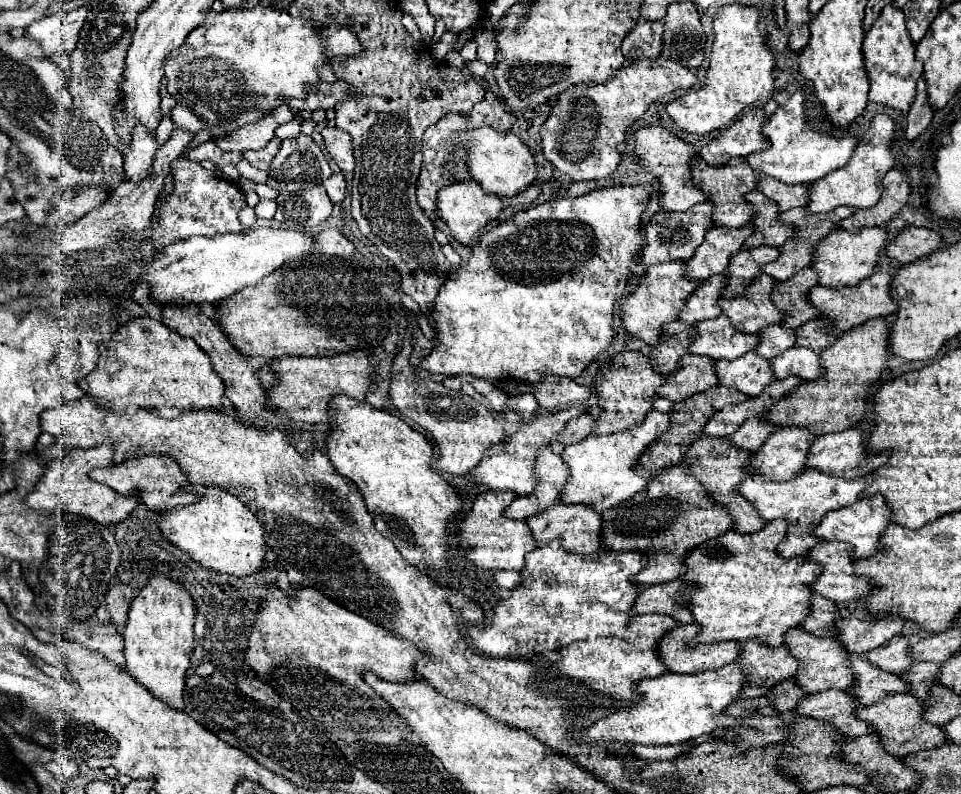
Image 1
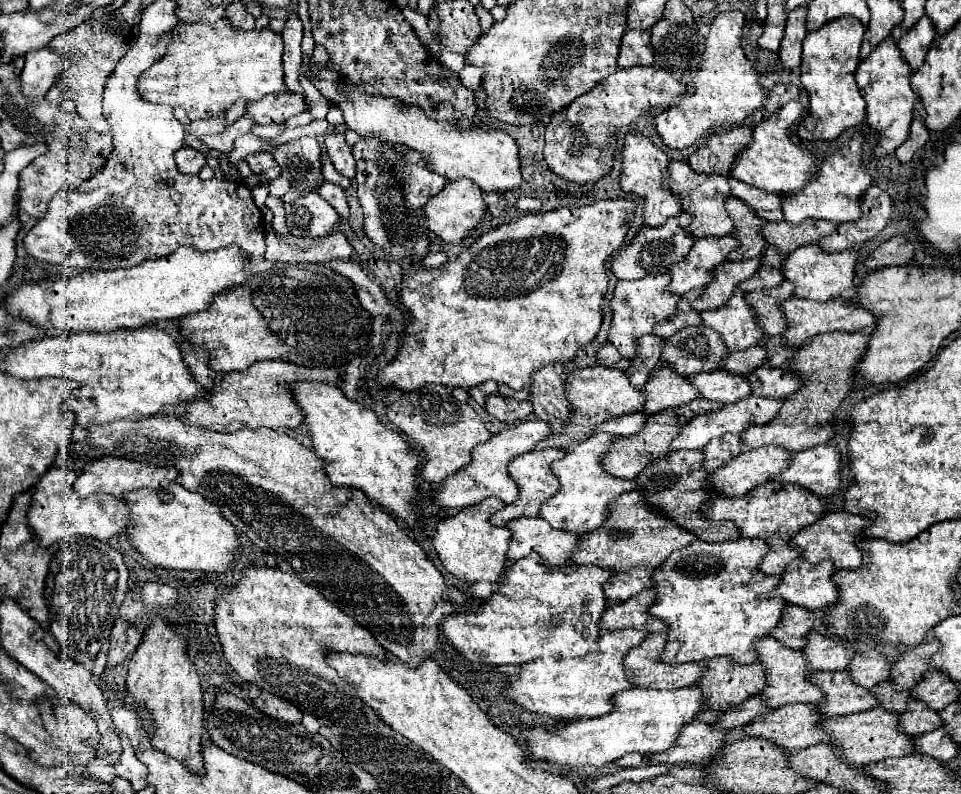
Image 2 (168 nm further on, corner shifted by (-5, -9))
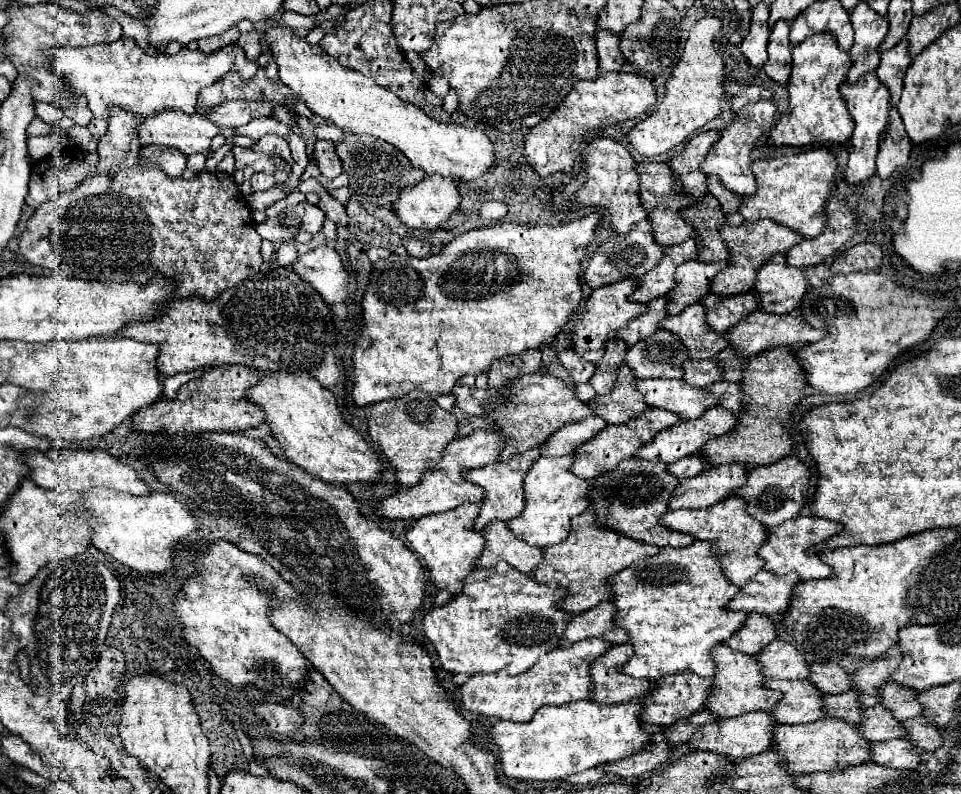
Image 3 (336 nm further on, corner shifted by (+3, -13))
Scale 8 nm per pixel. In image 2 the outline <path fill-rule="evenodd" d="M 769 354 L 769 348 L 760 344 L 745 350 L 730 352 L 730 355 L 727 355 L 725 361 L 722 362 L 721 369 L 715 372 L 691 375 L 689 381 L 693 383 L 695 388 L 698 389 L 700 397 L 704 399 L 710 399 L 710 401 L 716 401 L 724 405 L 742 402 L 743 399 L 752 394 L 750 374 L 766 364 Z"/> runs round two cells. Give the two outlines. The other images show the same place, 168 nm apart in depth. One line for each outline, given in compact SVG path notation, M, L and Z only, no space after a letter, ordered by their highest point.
M760 344L745 350L730 352L722 362L721 369L749 377L753 371L766 364L769 354L769 348Z
M724 369L691 375L689 381L698 389L700 397L724 405L742 402L752 394L748 376Z

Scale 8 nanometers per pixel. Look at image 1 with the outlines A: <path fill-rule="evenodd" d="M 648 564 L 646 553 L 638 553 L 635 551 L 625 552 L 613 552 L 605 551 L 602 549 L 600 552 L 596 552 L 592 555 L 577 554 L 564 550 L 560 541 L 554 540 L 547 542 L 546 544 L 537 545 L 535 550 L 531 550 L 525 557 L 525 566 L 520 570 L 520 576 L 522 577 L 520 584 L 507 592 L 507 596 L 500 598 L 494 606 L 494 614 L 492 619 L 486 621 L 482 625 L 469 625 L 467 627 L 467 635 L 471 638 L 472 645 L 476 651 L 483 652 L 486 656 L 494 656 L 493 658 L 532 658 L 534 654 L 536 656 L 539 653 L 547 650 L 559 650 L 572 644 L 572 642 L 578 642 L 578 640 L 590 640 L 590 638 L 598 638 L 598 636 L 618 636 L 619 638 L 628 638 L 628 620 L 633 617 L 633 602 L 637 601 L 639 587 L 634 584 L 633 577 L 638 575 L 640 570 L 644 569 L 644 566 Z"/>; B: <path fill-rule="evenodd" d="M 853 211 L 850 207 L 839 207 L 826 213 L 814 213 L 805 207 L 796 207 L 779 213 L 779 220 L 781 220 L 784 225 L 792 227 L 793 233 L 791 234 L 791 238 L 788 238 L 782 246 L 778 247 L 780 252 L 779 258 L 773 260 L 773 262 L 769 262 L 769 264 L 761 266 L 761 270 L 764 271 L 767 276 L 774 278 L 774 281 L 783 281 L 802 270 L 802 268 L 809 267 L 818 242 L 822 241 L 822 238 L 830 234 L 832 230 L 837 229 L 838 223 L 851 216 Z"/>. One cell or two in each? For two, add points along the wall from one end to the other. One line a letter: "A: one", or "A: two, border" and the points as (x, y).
A: one
B: one

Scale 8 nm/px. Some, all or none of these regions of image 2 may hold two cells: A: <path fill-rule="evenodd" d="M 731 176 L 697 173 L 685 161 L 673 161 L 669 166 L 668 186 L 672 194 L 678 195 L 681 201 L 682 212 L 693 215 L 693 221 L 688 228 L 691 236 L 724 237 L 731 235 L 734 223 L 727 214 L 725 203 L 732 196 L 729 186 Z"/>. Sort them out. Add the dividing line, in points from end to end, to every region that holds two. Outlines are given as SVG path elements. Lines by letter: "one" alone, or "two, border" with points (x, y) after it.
A: one

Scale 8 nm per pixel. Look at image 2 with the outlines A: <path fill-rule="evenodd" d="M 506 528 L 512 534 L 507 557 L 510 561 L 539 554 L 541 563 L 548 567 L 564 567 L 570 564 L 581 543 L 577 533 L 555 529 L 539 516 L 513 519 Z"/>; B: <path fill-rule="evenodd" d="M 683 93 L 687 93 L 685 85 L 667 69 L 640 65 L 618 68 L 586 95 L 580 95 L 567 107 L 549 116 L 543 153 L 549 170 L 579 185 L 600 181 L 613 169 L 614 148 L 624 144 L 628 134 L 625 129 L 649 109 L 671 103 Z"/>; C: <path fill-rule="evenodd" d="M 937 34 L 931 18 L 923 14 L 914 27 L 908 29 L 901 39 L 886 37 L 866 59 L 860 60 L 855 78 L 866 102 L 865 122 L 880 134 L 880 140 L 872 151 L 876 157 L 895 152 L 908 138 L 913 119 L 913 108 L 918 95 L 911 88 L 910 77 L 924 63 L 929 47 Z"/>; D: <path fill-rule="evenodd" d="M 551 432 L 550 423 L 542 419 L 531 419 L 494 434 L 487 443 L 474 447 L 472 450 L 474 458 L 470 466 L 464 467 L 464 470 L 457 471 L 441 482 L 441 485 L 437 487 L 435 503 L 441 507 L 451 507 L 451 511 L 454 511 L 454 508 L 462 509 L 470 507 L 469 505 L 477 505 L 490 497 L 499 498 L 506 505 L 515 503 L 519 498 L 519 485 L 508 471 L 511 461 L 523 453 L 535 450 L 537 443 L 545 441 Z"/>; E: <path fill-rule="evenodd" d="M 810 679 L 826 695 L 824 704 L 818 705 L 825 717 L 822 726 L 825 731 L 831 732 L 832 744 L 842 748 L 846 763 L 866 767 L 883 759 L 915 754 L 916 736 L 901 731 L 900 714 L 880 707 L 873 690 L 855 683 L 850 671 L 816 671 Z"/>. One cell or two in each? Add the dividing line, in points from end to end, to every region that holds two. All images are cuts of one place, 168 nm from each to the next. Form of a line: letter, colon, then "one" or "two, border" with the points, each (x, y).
A: one
B: one
C: two, border (898, 40), (897, 43), (902, 56), (912, 71)
D: one
E: two, border (879, 706), (861, 712), (825, 717)

